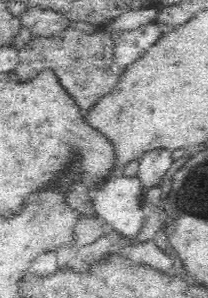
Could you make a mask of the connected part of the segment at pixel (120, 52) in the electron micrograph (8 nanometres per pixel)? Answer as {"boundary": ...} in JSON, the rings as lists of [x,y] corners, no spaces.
{"boundary":[[[156,20],[150,21],[146,26],[136,30],[114,30],[109,33],[115,43],[114,58],[111,71],[114,76],[122,76],[132,62],[142,58],[144,50],[155,46],[167,28]]]}

